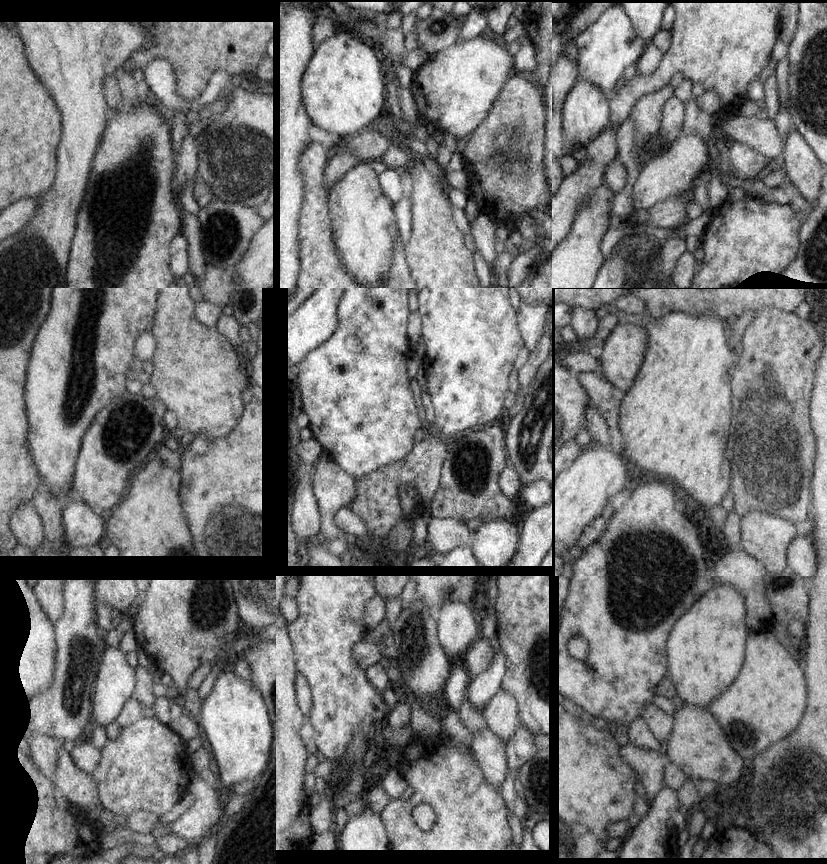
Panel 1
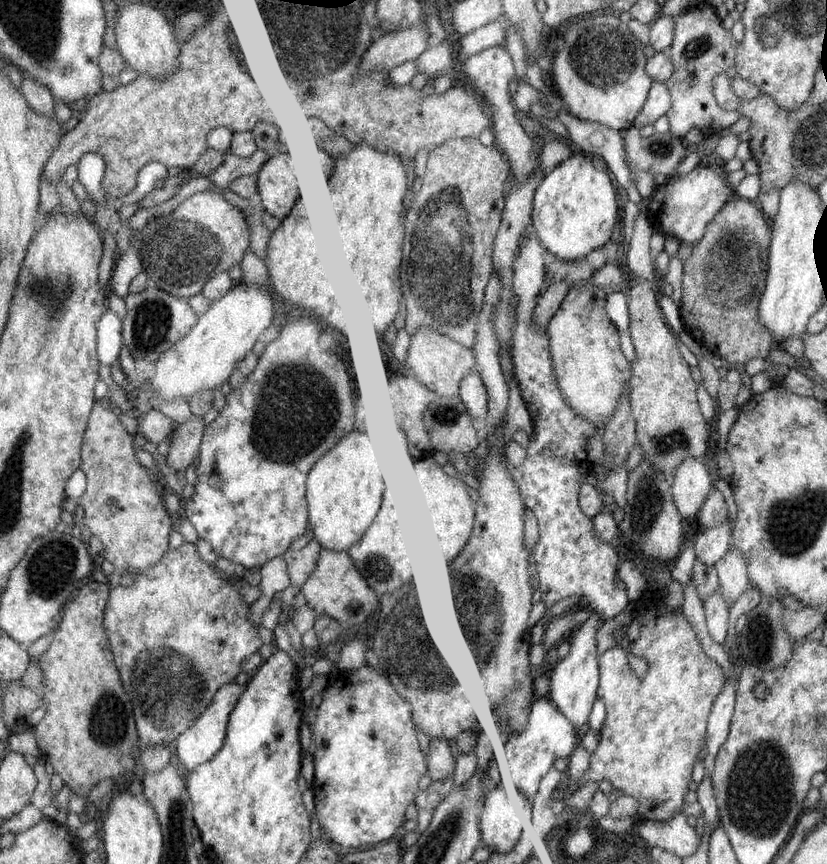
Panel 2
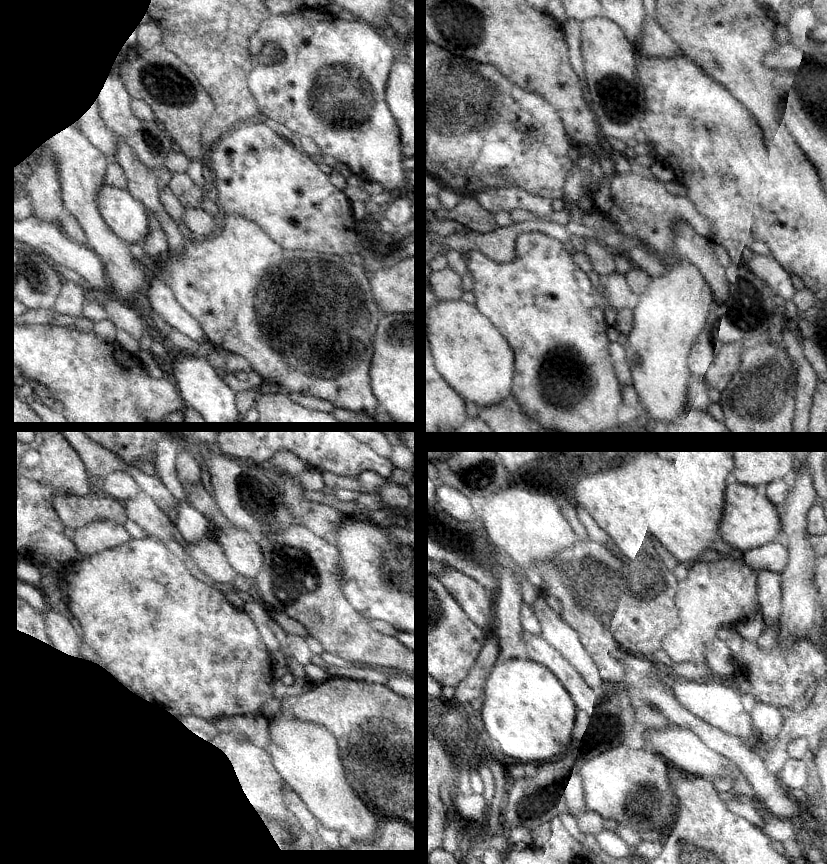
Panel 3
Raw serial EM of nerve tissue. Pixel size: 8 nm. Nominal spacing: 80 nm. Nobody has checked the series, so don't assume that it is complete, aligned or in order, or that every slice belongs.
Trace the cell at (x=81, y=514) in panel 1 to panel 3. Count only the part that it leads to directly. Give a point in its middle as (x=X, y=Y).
(x=580, y=4)

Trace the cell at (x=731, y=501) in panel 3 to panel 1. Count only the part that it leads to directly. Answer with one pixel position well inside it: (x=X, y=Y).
(x=624, y=355)

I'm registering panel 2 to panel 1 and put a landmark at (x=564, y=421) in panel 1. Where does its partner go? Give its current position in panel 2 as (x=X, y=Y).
(x=216, y=247)

